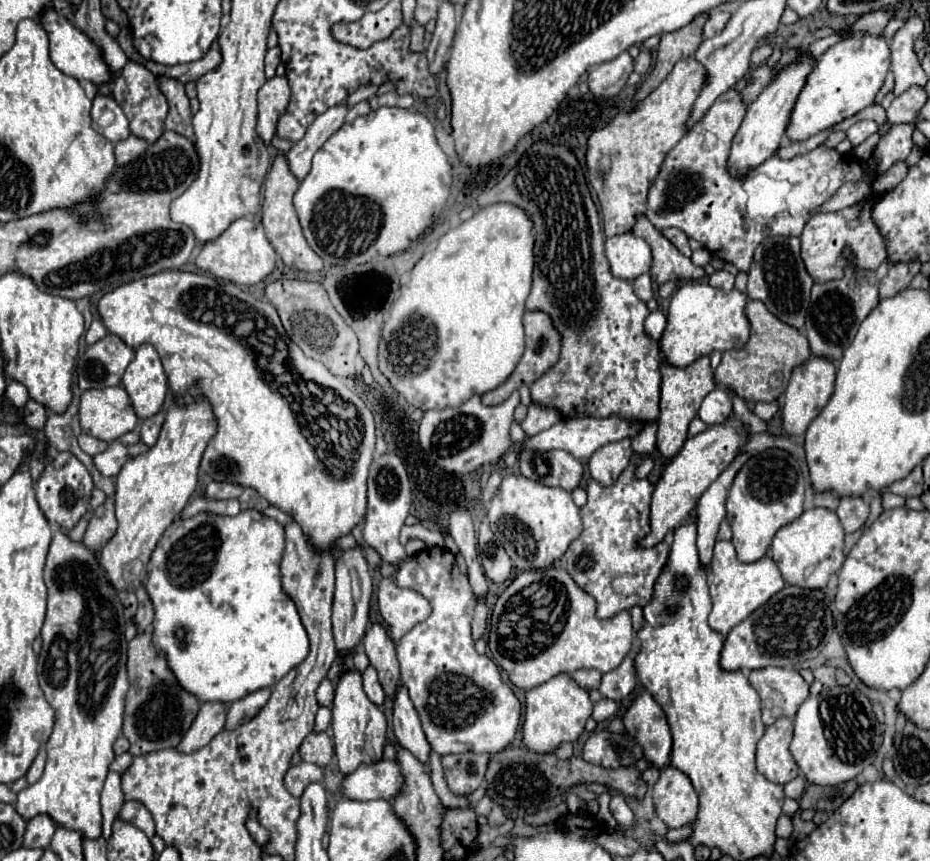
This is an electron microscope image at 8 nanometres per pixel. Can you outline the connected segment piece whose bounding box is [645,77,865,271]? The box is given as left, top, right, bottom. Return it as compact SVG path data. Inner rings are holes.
M747 77L719 95L711 109L695 123L689 133L667 153L655 183L647 195L647 217L659 229L677 227L691 239L707 247L715 257L733 263L739 271L749 271L755 247L771 235L801 235L811 213L829 201L847 181L861 181L865 175L861 163L843 157L825 143L805 155L781 159L773 153L759 167L749 169L743 177L733 177L727 169L731 141L745 117L747 103L741 97ZM703 135L715 135L715 147L703 147Z

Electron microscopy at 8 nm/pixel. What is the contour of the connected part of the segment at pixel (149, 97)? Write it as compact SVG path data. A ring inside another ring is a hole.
M127 61L121 75L113 83L113 97L121 105L125 117L129 119L129 129L131 129L131 119L133 119L133 131L131 131L133 135L147 139L149 143L153 143L153 141L157 141L157 137L161 137L163 121L167 117L167 101L165 101L165 97L161 97L161 91L157 89L157 79L151 71L147 71L143 65L139 65L135 61Z

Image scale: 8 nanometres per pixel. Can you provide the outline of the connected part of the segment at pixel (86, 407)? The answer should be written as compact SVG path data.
M121 385L89 389L81 395L79 419L85 433L101 441L117 441L139 423L133 403Z

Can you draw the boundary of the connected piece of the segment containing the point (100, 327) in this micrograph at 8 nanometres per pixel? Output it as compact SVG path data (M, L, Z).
M95 319L95 321L91 323L87 335L85 335L85 341L87 341L87 345L93 345L93 343L97 343L99 339L103 339L103 337L107 337L107 335L109 335L107 327L105 327L101 321Z

